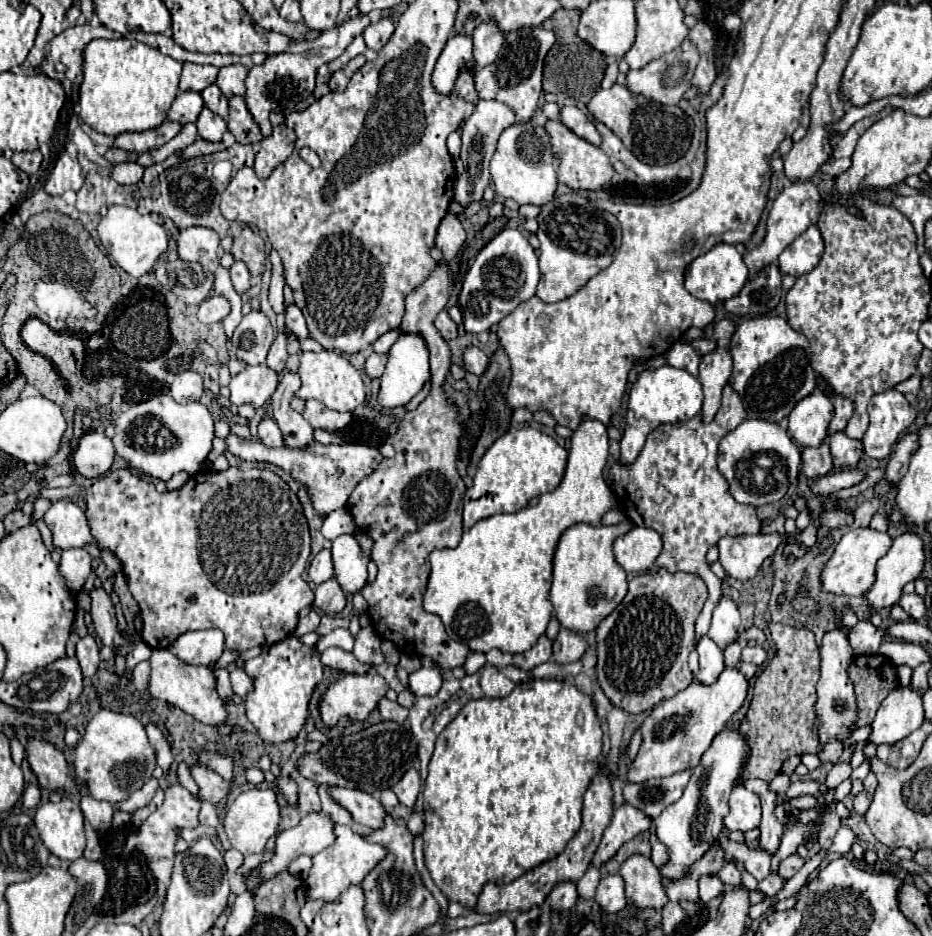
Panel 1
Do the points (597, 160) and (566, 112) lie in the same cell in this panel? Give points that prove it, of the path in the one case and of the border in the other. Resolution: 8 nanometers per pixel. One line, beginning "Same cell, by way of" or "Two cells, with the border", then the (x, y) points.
Two cells, with the border (559, 120), (565, 127), (573, 131), (577, 137), (585, 139), (591, 145), (600, 147)

